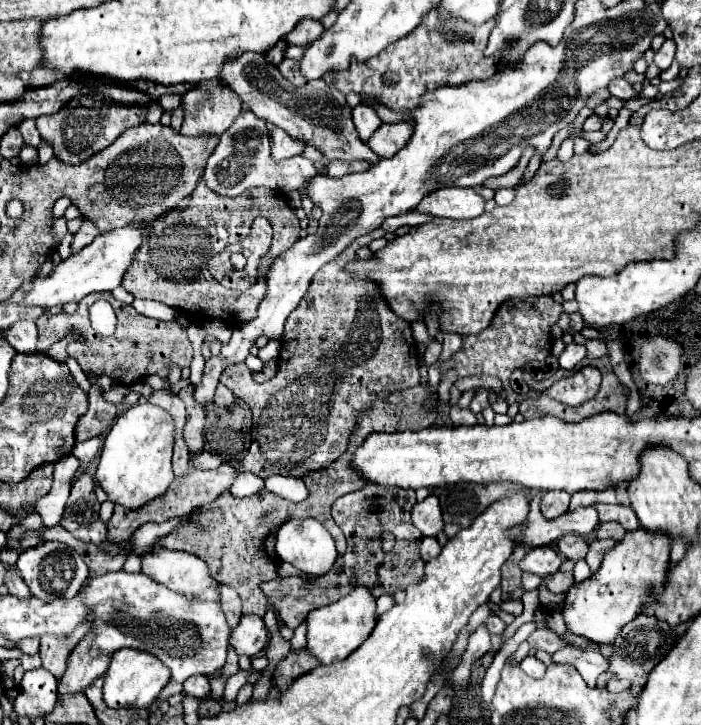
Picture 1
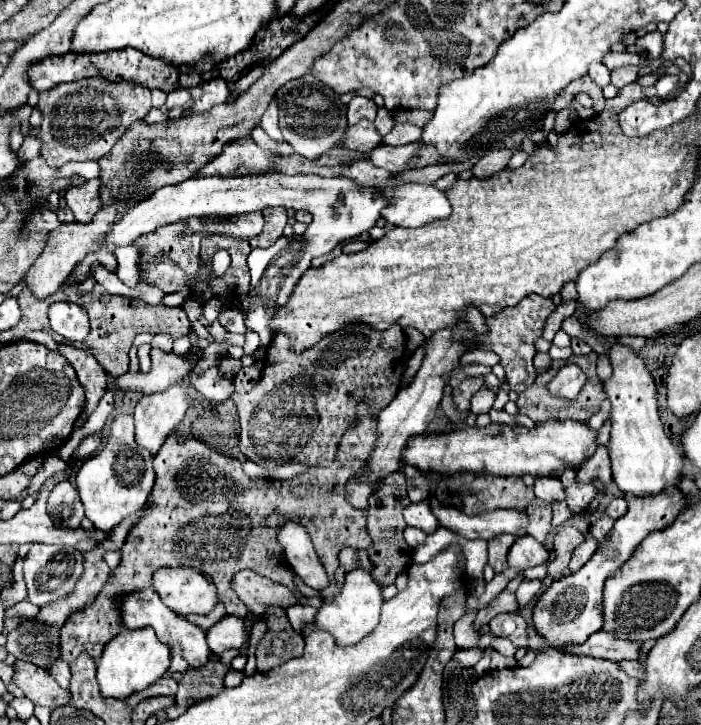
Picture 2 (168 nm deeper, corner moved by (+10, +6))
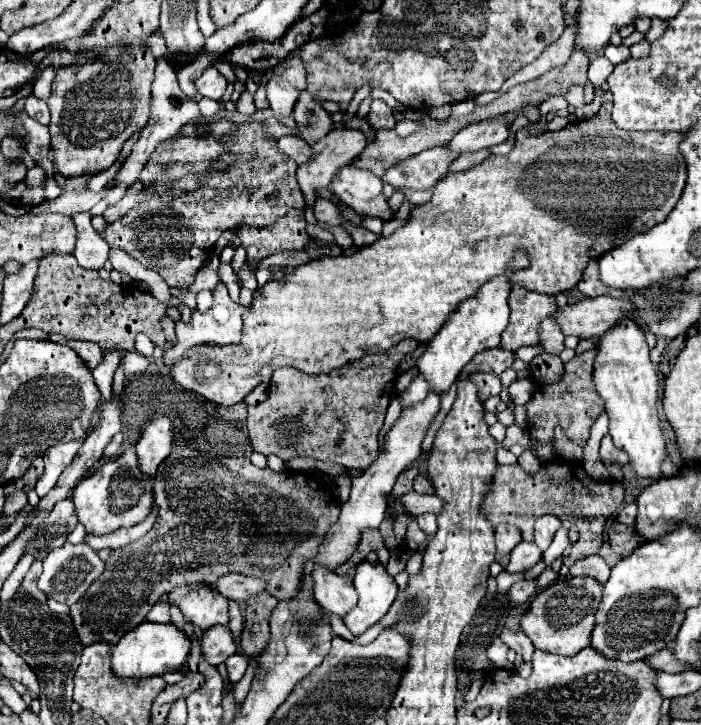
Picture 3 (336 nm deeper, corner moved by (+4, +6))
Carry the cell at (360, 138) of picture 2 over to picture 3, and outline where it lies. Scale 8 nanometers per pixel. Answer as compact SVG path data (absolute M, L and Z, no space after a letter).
M340 128L340 130L334 130L334 132L330 132L330 136L324 136L318 144L314 144L314 160L310 160L310 164L298 168L298 172L296 172L300 190L302 190L308 206L312 206L314 200L316 200L316 188L328 186L332 182L334 174L342 166L348 166L366 148L366 144L368 144L368 140L366 140L366 136L364 136L364 132L360 128Z

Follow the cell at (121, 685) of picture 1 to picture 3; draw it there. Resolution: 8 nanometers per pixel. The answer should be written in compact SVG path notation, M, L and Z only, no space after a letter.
M144 620L140 626L134 630L126 632L118 644L112 646L112 674L120 680L134 678L152 678L152 676L162 676L166 672L180 670L188 658L190 652L190 640L182 630L178 630L174 624L154 624Z

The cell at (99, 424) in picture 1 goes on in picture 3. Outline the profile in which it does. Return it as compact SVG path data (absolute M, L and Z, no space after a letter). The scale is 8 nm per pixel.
M52 334L50 336L50 340L52 342L56 342L56 344L66 344L66 346L70 346L84 362L86 362L86 366L90 368L90 370L94 370L100 362L102 362L102 358L104 358L104 352L100 350L100 346L98 344L94 344L94 342L84 342L84 340L68 340L68 338L64 338L64 336L58 336L58 334Z

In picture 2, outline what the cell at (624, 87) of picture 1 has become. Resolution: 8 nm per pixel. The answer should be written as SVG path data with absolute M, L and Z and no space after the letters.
M592 62L592 64L588 66L588 76L590 76L592 82L596 82L598 86L610 84L610 70L608 70L602 62Z

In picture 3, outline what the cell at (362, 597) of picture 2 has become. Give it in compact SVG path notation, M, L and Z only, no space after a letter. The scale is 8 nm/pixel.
M370 562L358 564L354 584L358 592L358 604L342 620L354 636L360 636L388 612L396 598L398 586L382 564L372 566Z

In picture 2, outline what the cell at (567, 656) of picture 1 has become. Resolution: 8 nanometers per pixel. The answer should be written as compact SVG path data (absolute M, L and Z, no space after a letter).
M622 662L620 666L624 668L624 672L628 672L628 676L644 680L644 672L646 672L644 664L640 664L640 662Z

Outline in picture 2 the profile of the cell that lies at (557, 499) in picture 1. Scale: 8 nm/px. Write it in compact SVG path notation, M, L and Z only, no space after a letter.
M534 500L528 508L528 534L538 540L540 544L544 544L552 532L552 526L550 526L550 520L552 520L552 508L548 502L544 500Z

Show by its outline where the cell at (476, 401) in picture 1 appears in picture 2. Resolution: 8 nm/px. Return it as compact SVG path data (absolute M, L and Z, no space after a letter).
M482 388L482 390L472 398L472 408L470 408L470 410L478 416L478 414L484 414L484 412L490 412L492 404L494 404L494 392Z

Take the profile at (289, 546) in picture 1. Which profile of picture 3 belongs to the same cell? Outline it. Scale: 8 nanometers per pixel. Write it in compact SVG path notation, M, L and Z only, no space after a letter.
M314 564L312 568L312 588L314 600L326 610L336 616L344 616L356 604L356 592L348 578L334 574L322 564Z

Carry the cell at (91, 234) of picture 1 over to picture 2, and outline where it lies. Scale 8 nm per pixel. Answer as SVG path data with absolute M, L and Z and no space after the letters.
M88 180L84 186L68 188L64 192L68 208L74 212L76 222L88 224L92 216L102 208L100 204L100 180Z

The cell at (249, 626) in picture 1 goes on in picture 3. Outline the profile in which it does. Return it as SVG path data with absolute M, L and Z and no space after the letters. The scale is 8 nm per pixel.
M214 626L208 628L202 636L202 652L212 666L222 664L228 656L236 652L236 642L228 626Z

